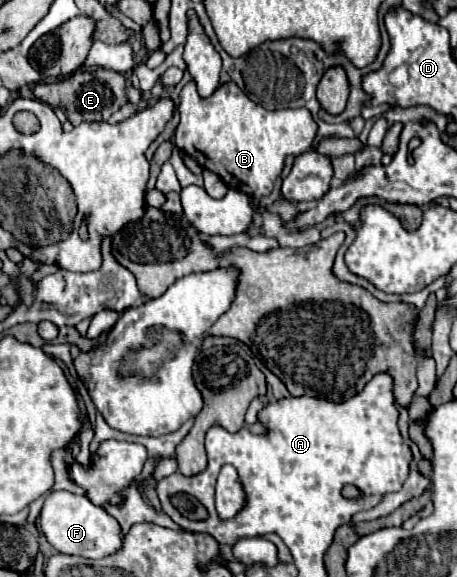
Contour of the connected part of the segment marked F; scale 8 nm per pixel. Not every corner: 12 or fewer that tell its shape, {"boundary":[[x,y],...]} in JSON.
{"boundary":[[50,491],[40,531],[66,555],[100,559],[120,525],[84,495]]}

